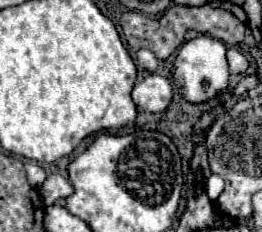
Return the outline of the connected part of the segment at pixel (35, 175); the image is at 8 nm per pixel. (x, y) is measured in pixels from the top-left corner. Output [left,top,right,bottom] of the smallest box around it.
[25,163,47,187]

